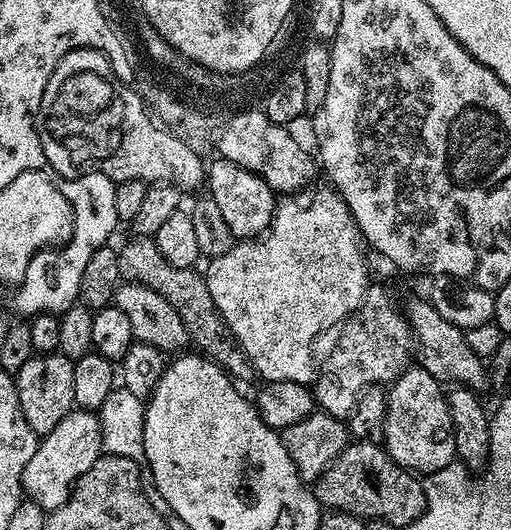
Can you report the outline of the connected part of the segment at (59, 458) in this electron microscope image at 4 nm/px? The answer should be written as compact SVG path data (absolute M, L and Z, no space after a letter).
M71 410L53 431L44 434L36 444L33 457L22 471L22 487L28 500L38 503L44 512L50 513L63 506L71 494L71 488L102 454L100 423L90 410Z

